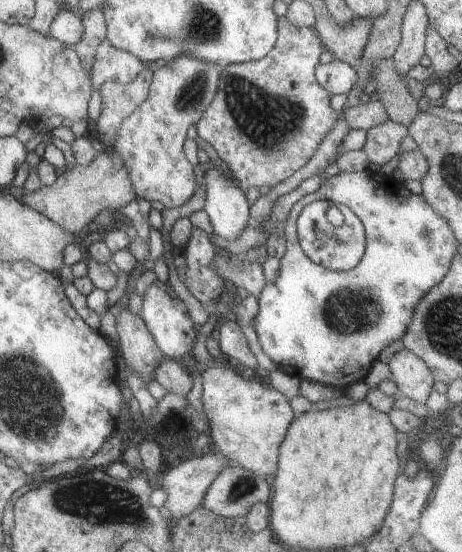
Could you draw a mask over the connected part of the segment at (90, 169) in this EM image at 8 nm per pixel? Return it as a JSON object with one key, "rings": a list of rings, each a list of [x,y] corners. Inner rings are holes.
{"rings":[[[100,149],[94,160],[87,165],[74,165],[59,172],[53,185],[43,185],[39,190],[23,196],[23,203],[53,220],[62,230],[83,236],[91,223],[104,211],[118,211],[136,200],[129,170],[118,153],[112,149]]]}

